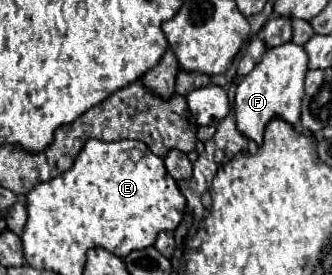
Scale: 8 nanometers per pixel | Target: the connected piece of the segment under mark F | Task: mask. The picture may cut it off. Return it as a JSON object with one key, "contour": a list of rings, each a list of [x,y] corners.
{"contour":[[[287,42],[277,48],[269,48],[261,62],[239,82],[237,94],[235,94],[235,120],[237,130],[257,142],[261,146],[263,142],[263,130],[273,118],[281,118],[291,126],[297,126],[299,122],[299,110],[301,110],[301,98],[303,98],[303,78],[307,72],[307,54],[301,46]]]}

